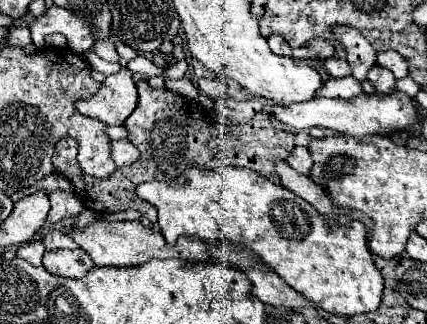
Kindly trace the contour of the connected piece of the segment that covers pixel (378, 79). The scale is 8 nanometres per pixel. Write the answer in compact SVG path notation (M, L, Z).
M374 65L370 69L368 81L376 87L378 93L394 93L396 91L396 79L394 79L394 75L388 69L380 67L380 65Z

